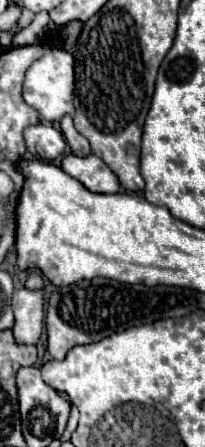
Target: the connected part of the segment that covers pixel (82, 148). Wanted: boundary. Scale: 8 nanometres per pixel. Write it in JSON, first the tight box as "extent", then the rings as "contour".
{"extent":[60,115,90,157],"contour":[[[66,115],[60,119],[60,127],[62,127],[62,133],[66,137],[66,143],[70,145],[70,151],[78,157],[86,157],[90,155],[90,143],[86,141],[86,137],[82,137],[76,129],[74,129],[74,123],[72,123],[72,117]]]}

